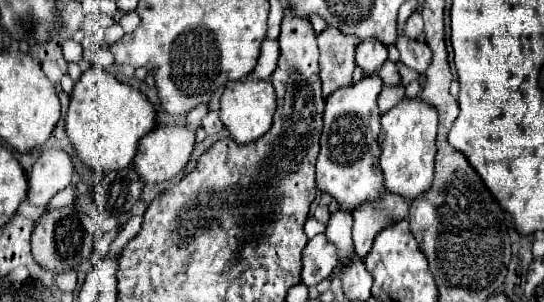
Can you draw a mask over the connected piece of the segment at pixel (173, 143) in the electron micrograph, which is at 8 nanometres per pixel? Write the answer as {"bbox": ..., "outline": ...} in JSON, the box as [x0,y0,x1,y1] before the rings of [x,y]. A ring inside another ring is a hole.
{"bbox":[132,125,194,187],"outline":[[[160,125],[138,143],[138,151],[136,151],[132,167],[144,187],[154,187],[158,183],[174,179],[186,167],[186,163],[192,155],[192,149],[194,149],[194,131],[192,129],[188,129],[186,125]]]}

